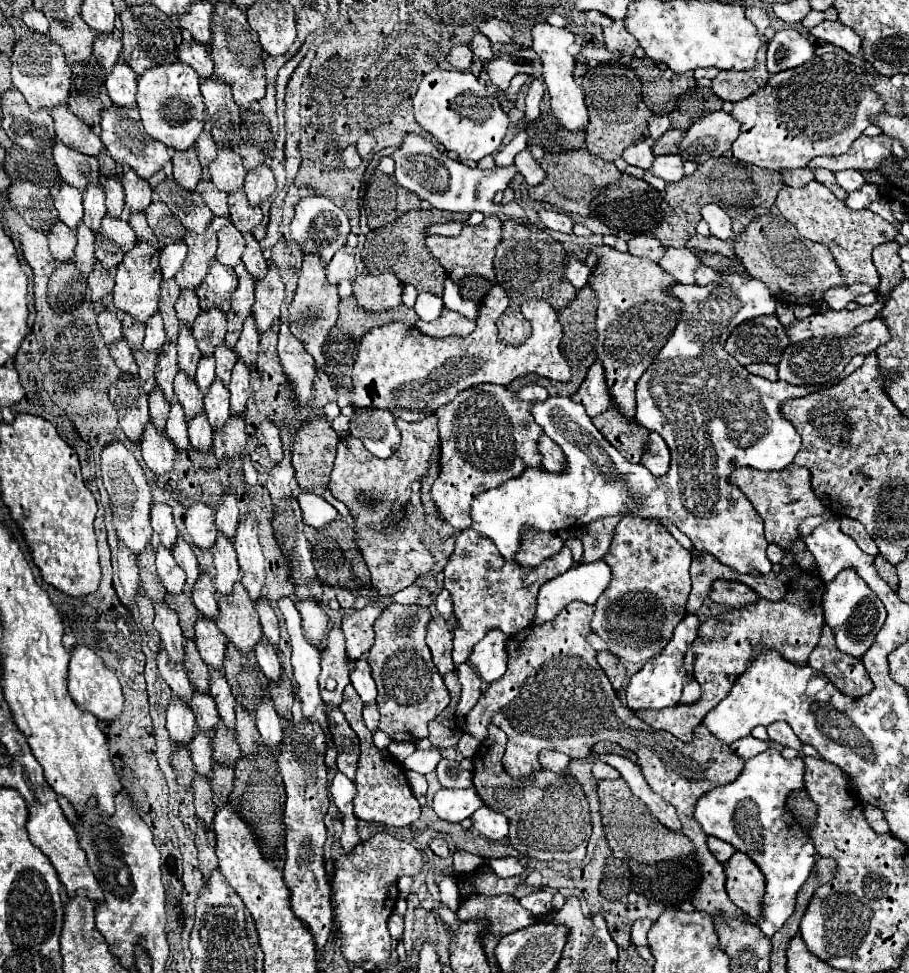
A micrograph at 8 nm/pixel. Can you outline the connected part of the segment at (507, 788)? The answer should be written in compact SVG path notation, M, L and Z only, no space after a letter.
M489 726L487 740L481 742L473 756L473 784L485 806L509 818L509 842L527 858L573 862L585 858L585 848L591 836L591 816L587 796L577 780L569 774L555 774L543 770L527 780L511 778L503 768L505 734L497 726Z

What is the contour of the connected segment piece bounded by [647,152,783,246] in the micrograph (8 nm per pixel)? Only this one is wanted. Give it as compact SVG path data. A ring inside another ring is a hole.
M729 152L713 160L709 158L707 162L697 166L693 176L666 186L662 204L663 220L651 226L647 234L655 236L663 246L685 246L687 240L695 234L697 222L702 220L700 210L709 202L715 202L717 206L727 210L733 220L733 232L743 232L751 220L771 212L771 206L781 188L783 182L779 174L745 162L737 162Z

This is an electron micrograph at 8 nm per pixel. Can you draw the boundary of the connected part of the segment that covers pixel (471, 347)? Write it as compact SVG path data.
M493 284L479 304L475 330L465 338L431 338L403 322L391 322L369 330L359 342L359 354L351 372L351 406L385 408L395 418L415 422L431 416L439 406L451 402L459 390L481 382L507 386L523 374L567 382L571 378L571 368L559 350L563 328L553 306L545 300L527 300L521 304L525 320L531 322L531 336L521 346L507 346L497 336L495 322L507 306L507 292L499 284Z

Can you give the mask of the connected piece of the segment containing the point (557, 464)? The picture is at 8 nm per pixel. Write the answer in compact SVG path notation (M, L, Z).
M545 434L539 438L539 452L541 452L541 456L543 456L541 466L543 466L545 470L549 470L549 472L559 472L559 470L563 470L563 466L565 466L565 456L563 456L561 448L559 448L549 436L545 436Z

